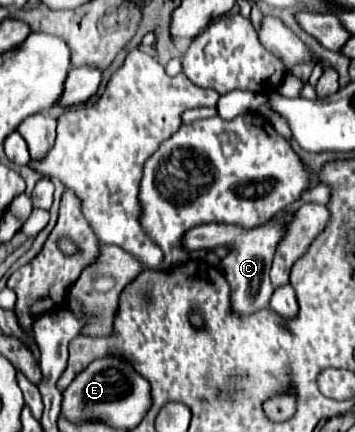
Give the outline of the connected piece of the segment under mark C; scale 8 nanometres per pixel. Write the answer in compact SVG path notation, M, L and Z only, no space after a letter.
M292 216L282 218L278 224L266 222L254 230L244 230L240 226L228 226L228 224L202 224L202 226L194 226L190 228L182 238L182 250L186 254L192 254L196 250L202 248L216 248L220 244L228 244L230 252L226 256L226 263L220 263L219 269L223 272L228 284L230 285L230 306L234 310L234 314L254 314L262 308L268 306L268 300L274 292L274 288L270 286L270 264L272 264L272 254L276 250L276 244L282 236L284 224L290 220Z

